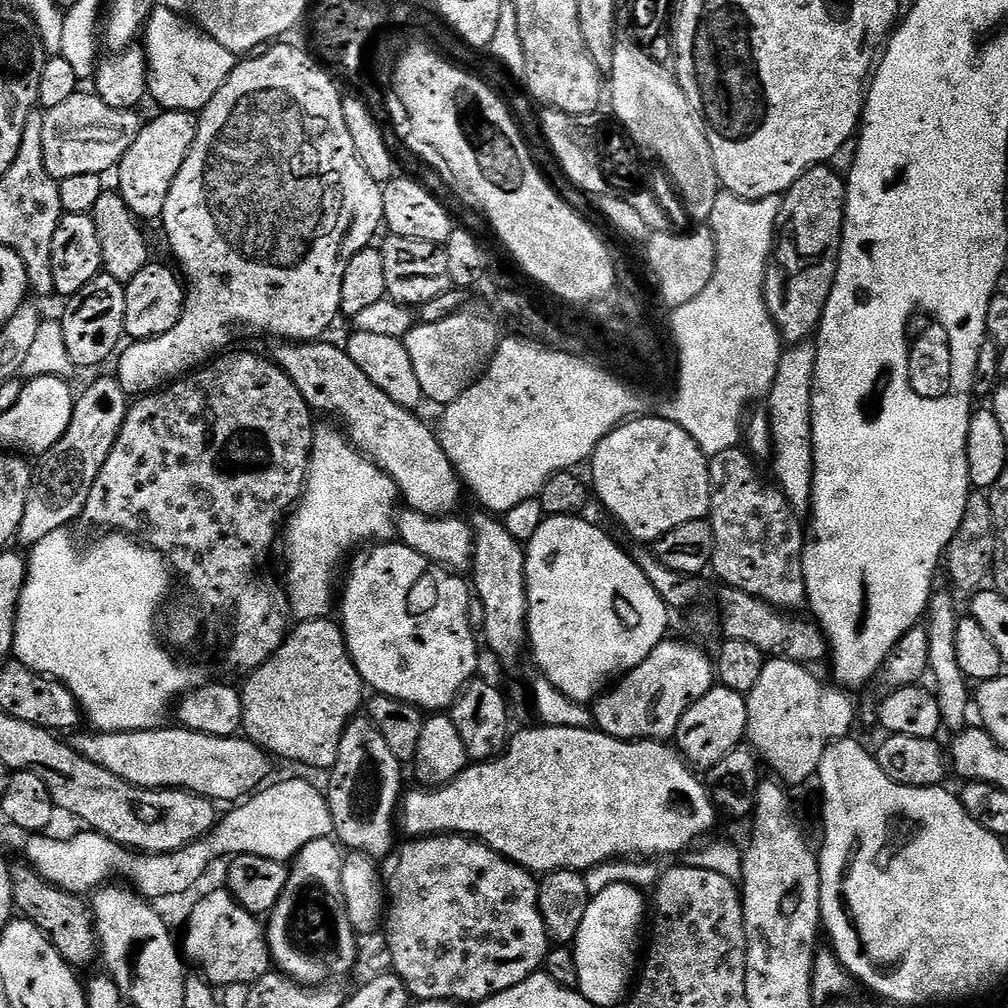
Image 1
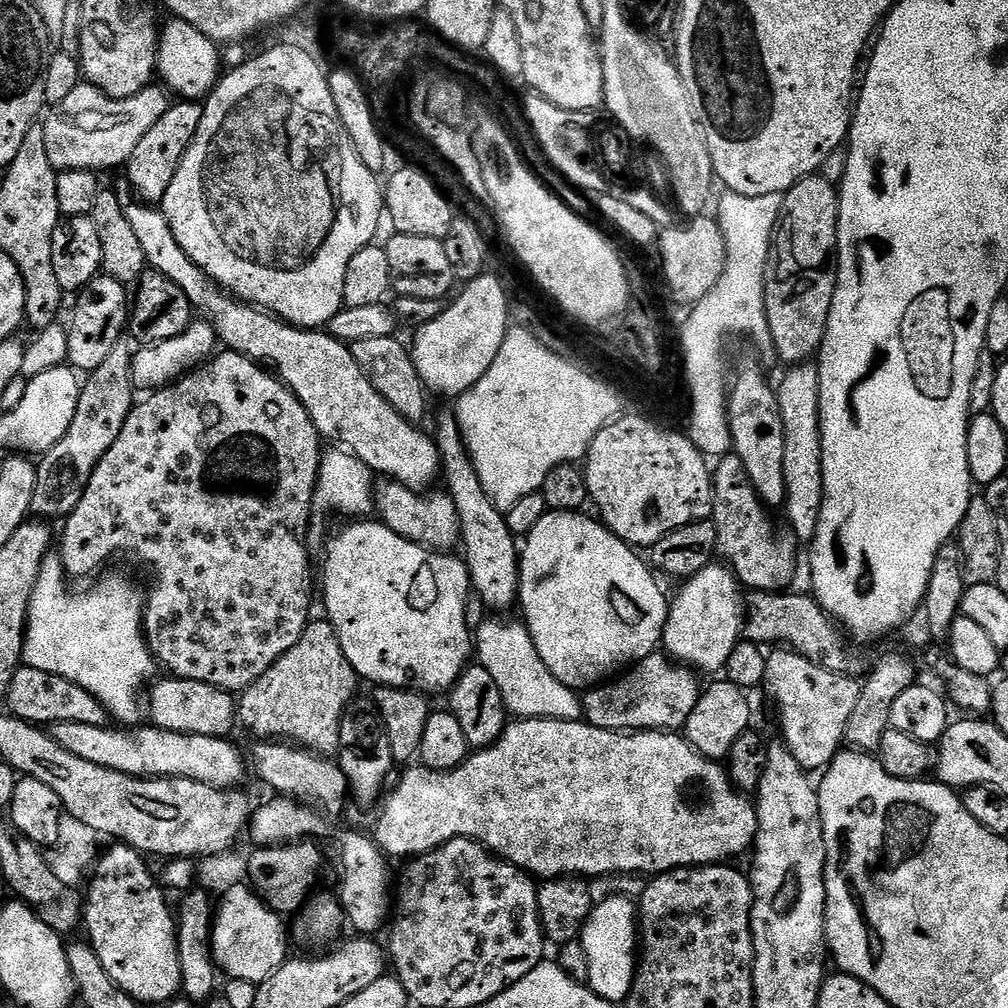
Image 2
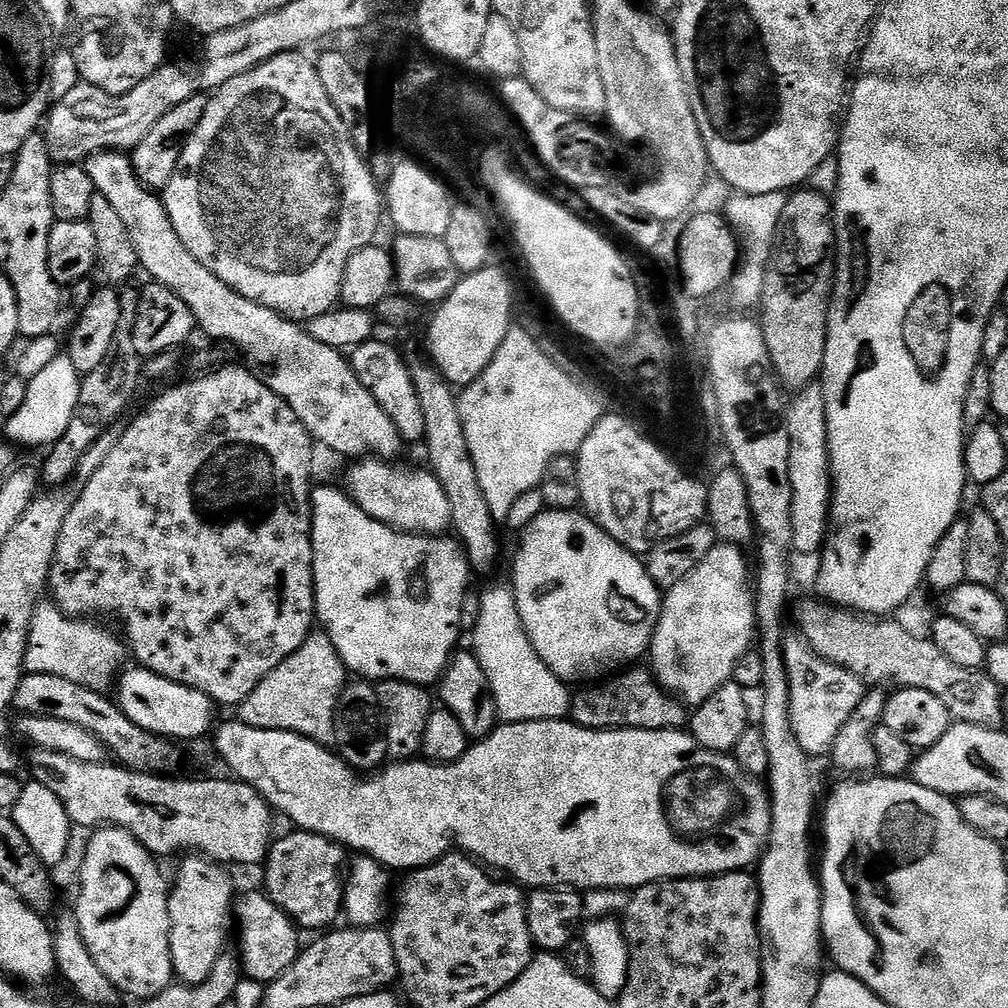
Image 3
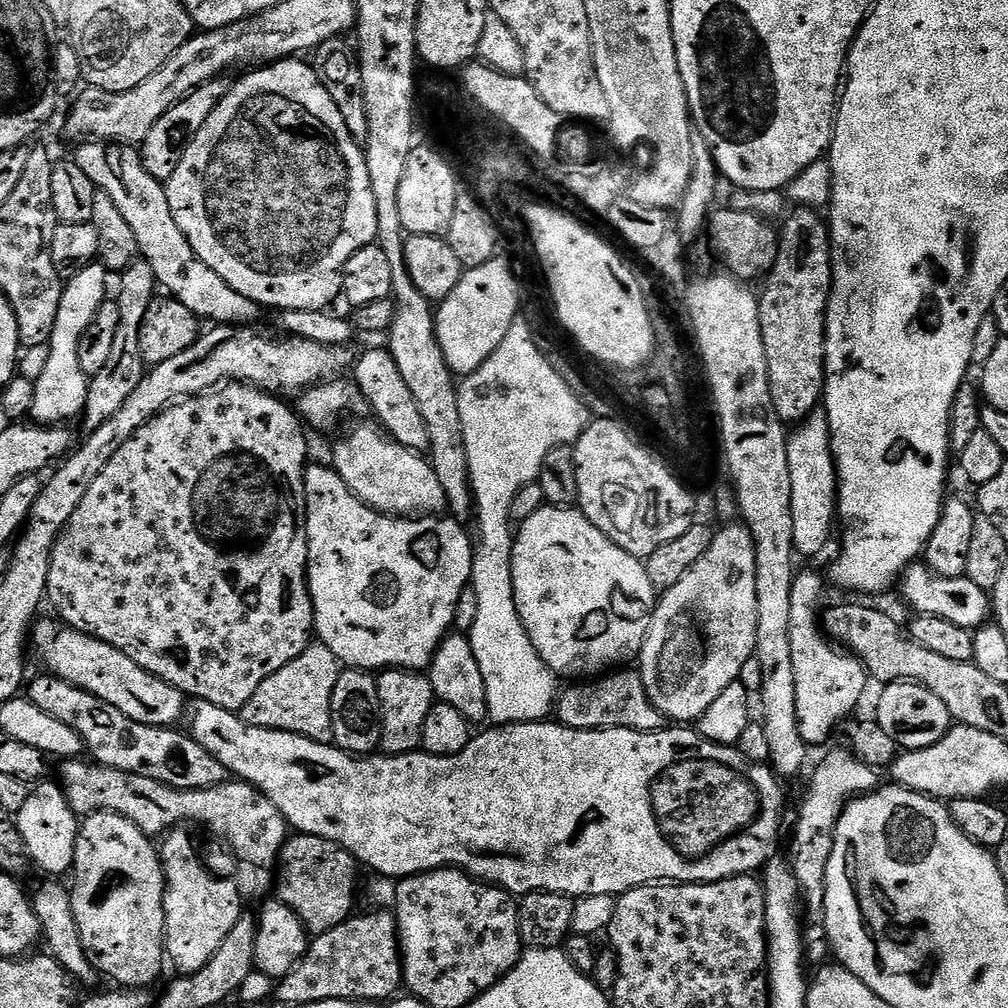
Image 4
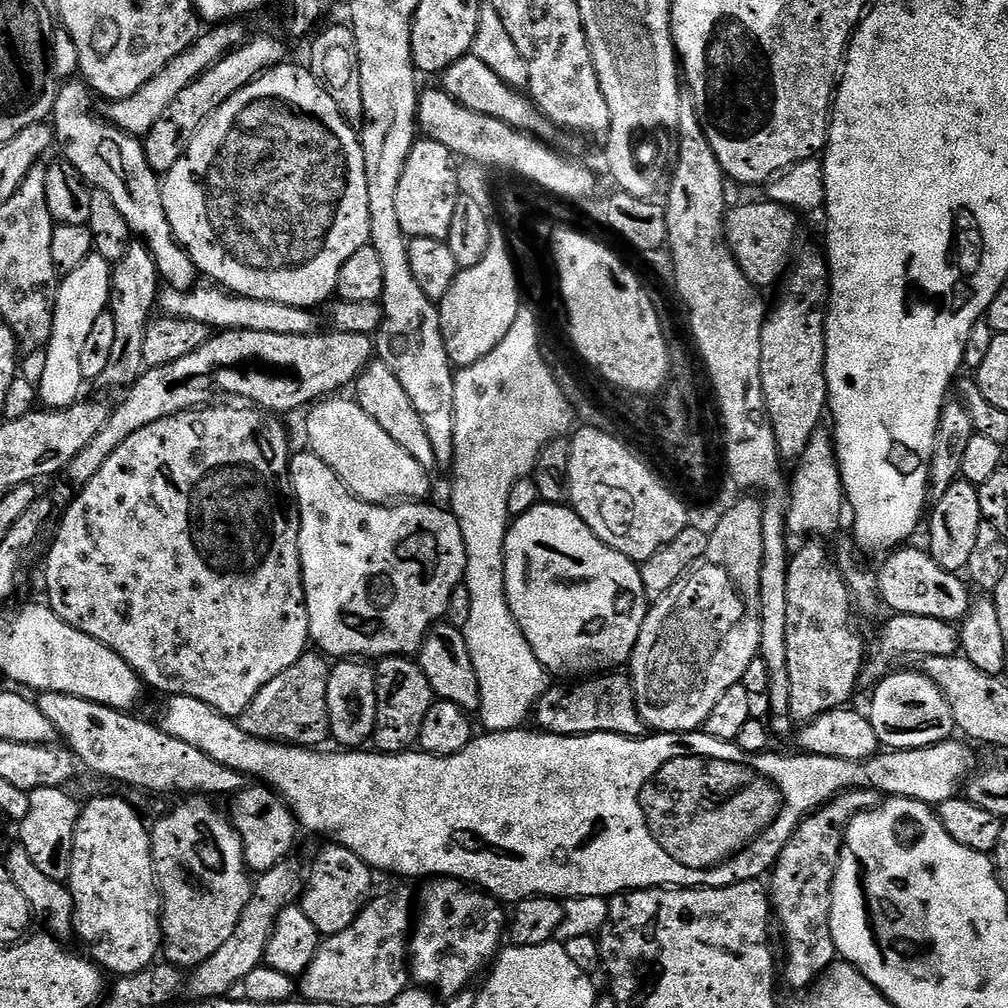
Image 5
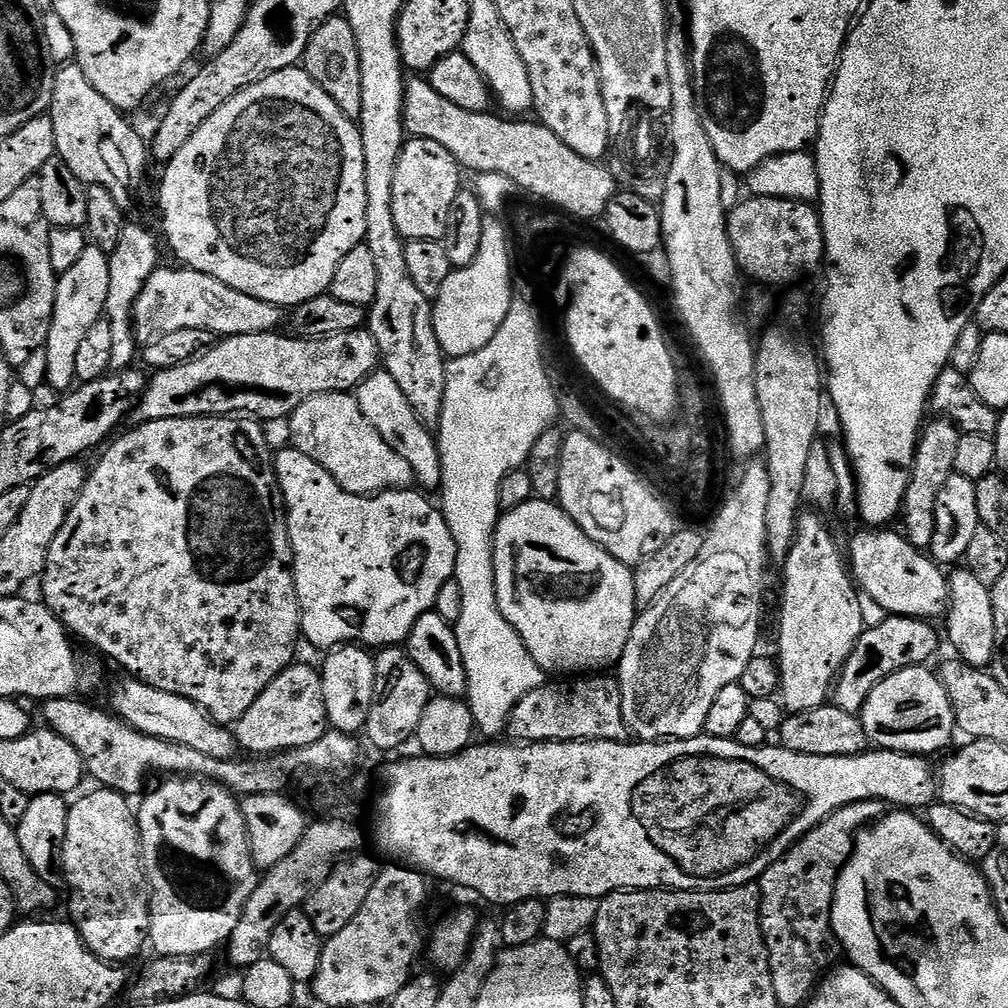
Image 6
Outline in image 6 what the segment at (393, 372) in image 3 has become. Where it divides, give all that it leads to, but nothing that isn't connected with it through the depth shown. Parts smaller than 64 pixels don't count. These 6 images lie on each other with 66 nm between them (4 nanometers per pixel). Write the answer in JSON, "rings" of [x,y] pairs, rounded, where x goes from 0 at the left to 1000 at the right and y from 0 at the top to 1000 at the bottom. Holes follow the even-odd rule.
{"rings":[[[374,367],[364,373],[361,378],[351,386],[351,392],[359,411],[363,411],[363,419],[379,431],[379,435],[387,442],[387,446],[394,448],[403,458],[407,458],[407,466],[412,479],[418,485],[436,485],[438,480],[438,458],[437,457],[437,441],[434,434],[427,430],[426,422],[411,411],[411,403],[403,399],[403,391],[395,384],[395,379],[387,375],[387,371],[380,367]]]}

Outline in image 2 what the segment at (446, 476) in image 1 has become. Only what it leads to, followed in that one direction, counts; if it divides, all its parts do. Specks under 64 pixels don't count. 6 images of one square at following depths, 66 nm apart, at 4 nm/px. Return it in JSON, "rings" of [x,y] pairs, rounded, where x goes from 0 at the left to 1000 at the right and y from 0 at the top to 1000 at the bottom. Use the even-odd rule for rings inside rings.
{"rings":[[[124,188],[118,191],[119,202],[123,206],[125,217],[129,219],[129,225],[133,227],[133,232],[137,235],[137,241],[141,244],[141,249],[145,251],[147,266],[153,270],[165,272],[173,284],[181,284],[181,292],[188,296],[191,307],[198,310],[203,318],[210,322],[214,328],[215,338],[223,346],[240,349],[248,356],[254,358],[259,363],[265,363],[278,378],[281,379],[291,391],[298,396],[300,403],[304,403],[304,411],[312,419],[312,423],[317,429],[322,438],[329,437],[334,433],[338,437],[340,443],[354,456],[358,456],[364,464],[368,464],[370,469],[377,468],[386,477],[403,482],[407,486],[420,489],[429,479],[434,479],[438,471],[437,451],[433,445],[432,436],[420,429],[420,424],[408,421],[363,375],[361,368],[355,363],[351,355],[348,344],[339,337],[332,337],[329,332],[321,327],[311,327],[308,325],[293,325],[290,321],[284,321],[277,313],[271,313],[269,310],[263,310],[253,304],[243,304],[235,300],[227,291],[223,290],[217,282],[213,282],[209,276],[201,270],[193,260],[177,244],[177,236],[169,228],[169,220],[165,220],[162,209],[158,205],[148,204],[142,200],[134,200],[130,189]]]}

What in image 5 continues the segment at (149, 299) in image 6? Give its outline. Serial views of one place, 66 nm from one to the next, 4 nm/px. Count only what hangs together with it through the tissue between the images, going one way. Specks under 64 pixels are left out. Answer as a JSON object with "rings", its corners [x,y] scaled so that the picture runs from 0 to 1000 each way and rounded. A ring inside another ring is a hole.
{"rings":[[[195,284],[186,290],[174,288],[160,289],[157,295],[157,306],[164,313],[175,313],[179,317],[191,317],[205,321],[210,327],[256,327],[264,331],[292,331],[309,333],[314,328],[313,310],[284,304],[284,300],[264,300],[243,294],[233,293],[217,284]]]}

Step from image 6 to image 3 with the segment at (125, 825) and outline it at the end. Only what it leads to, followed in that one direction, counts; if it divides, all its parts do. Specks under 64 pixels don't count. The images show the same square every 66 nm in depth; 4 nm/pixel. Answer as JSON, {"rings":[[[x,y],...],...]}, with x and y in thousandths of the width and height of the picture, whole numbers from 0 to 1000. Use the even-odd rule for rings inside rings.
{"rings":[[[100,819],[94,822],[88,829],[91,830],[88,831],[87,838],[83,841],[83,854],[79,857],[79,890],[76,891],[75,898],[73,898],[77,919],[81,923],[81,935],[85,935],[85,942],[89,942],[89,950],[93,950],[97,962],[101,962],[101,966],[105,966],[105,970],[109,970],[109,974],[113,974],[113,978],[119,985],[124,989],[132,988],[136,994],[151,992],[157,986],[161,986],[161,982],[165,982],[173,975],[171,951],[169,950],[168,874],[163,874],[163,869],[159,866],[158,859],[155,858],[158,857],[156,850],[146,845],[137,835],[137,831],[133,831],[133,827],[129,827],[125,822]]]}

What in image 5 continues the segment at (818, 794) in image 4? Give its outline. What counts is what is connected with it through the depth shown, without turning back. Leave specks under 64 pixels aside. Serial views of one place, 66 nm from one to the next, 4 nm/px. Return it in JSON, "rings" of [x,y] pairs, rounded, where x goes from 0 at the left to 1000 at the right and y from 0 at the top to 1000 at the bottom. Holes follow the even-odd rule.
{"rings":[[[868,784],[833,787],[791,819],[765,862],[764,901],[769,916],[771,913],[778,924],[776,972],[786,980],[805,981],[817,963],[830,955],[827,927],[823,923],[823,903],[827,867],[831,863],[833,845],[837,842],[837,825],[851,807],[862,806],[874,796],[874,787]]]}

